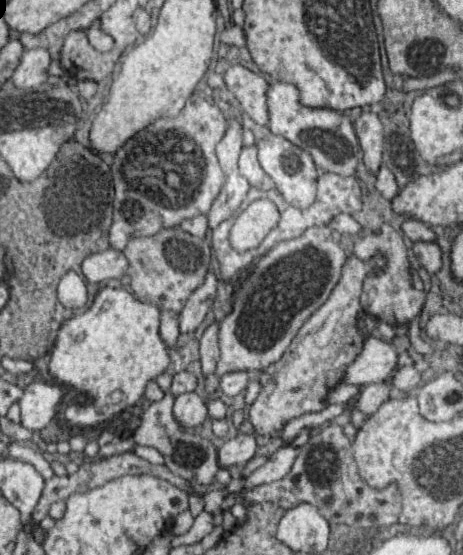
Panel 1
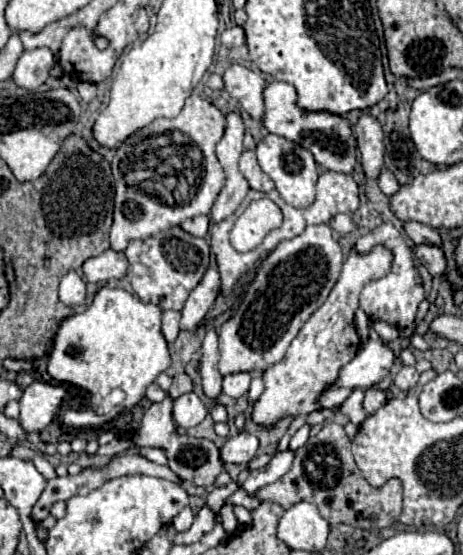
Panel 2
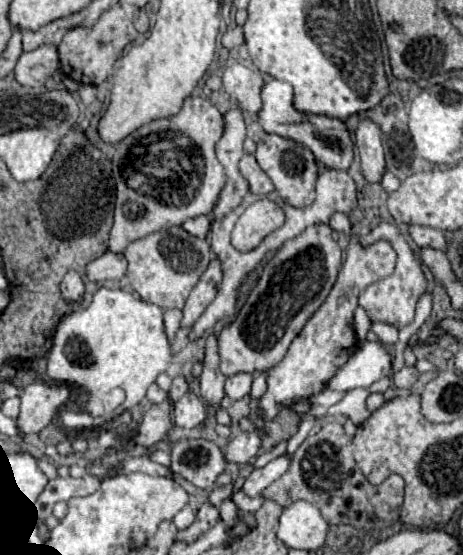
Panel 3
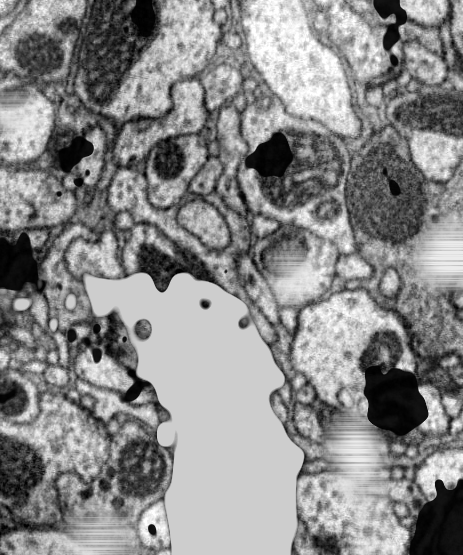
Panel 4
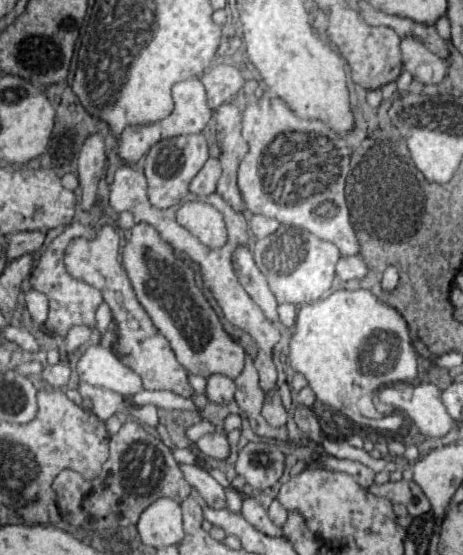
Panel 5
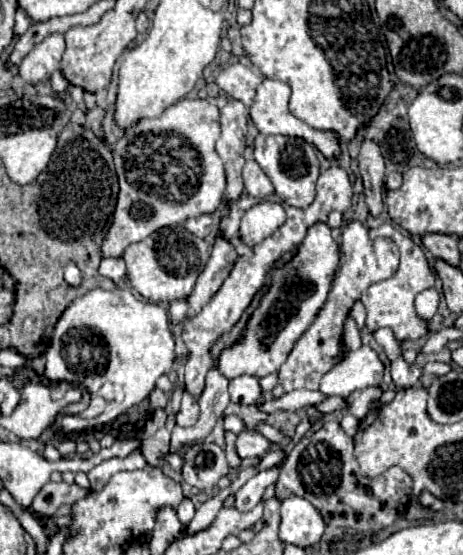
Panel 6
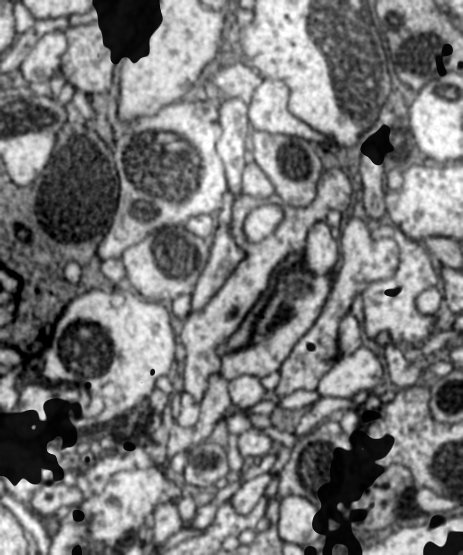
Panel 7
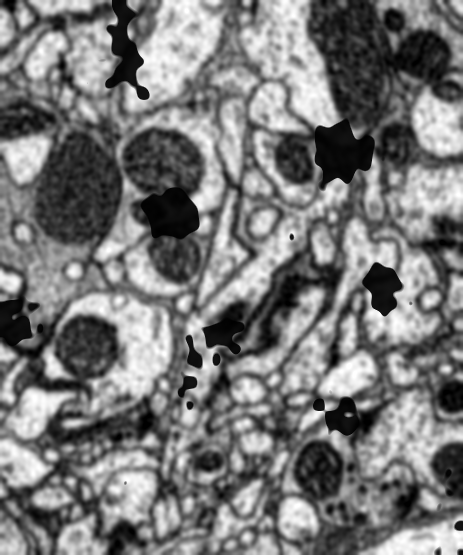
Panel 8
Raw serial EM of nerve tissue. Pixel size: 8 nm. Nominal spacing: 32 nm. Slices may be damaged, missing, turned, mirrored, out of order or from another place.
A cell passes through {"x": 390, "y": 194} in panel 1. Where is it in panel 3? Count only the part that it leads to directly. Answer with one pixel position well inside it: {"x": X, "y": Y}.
{"x": 389, "y": 182}

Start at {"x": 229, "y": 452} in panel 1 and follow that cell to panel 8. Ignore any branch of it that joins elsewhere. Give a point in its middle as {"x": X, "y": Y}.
{"x": 260, "y": 442}

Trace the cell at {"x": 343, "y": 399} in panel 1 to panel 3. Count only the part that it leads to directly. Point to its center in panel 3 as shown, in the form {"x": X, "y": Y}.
{"x": 326, "y": 398}

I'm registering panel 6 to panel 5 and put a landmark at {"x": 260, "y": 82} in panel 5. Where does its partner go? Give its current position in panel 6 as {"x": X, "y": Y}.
{"x": 202, "y": 82}

